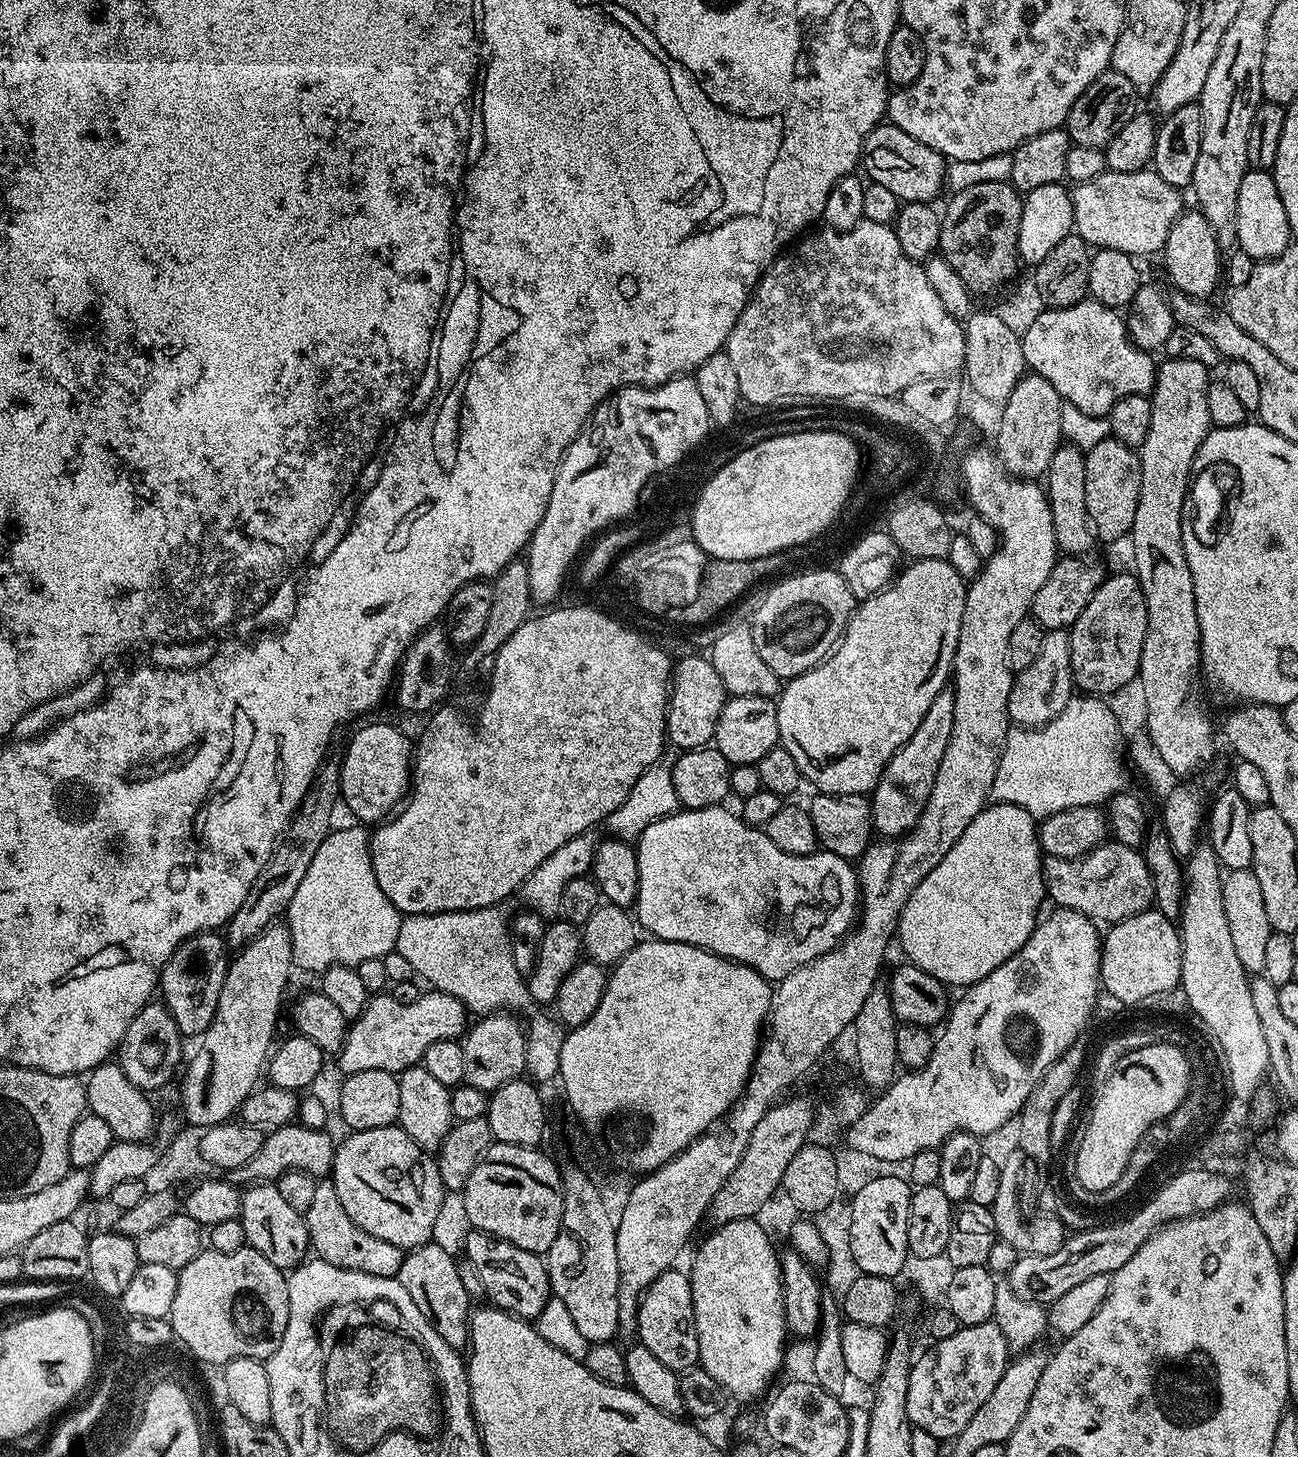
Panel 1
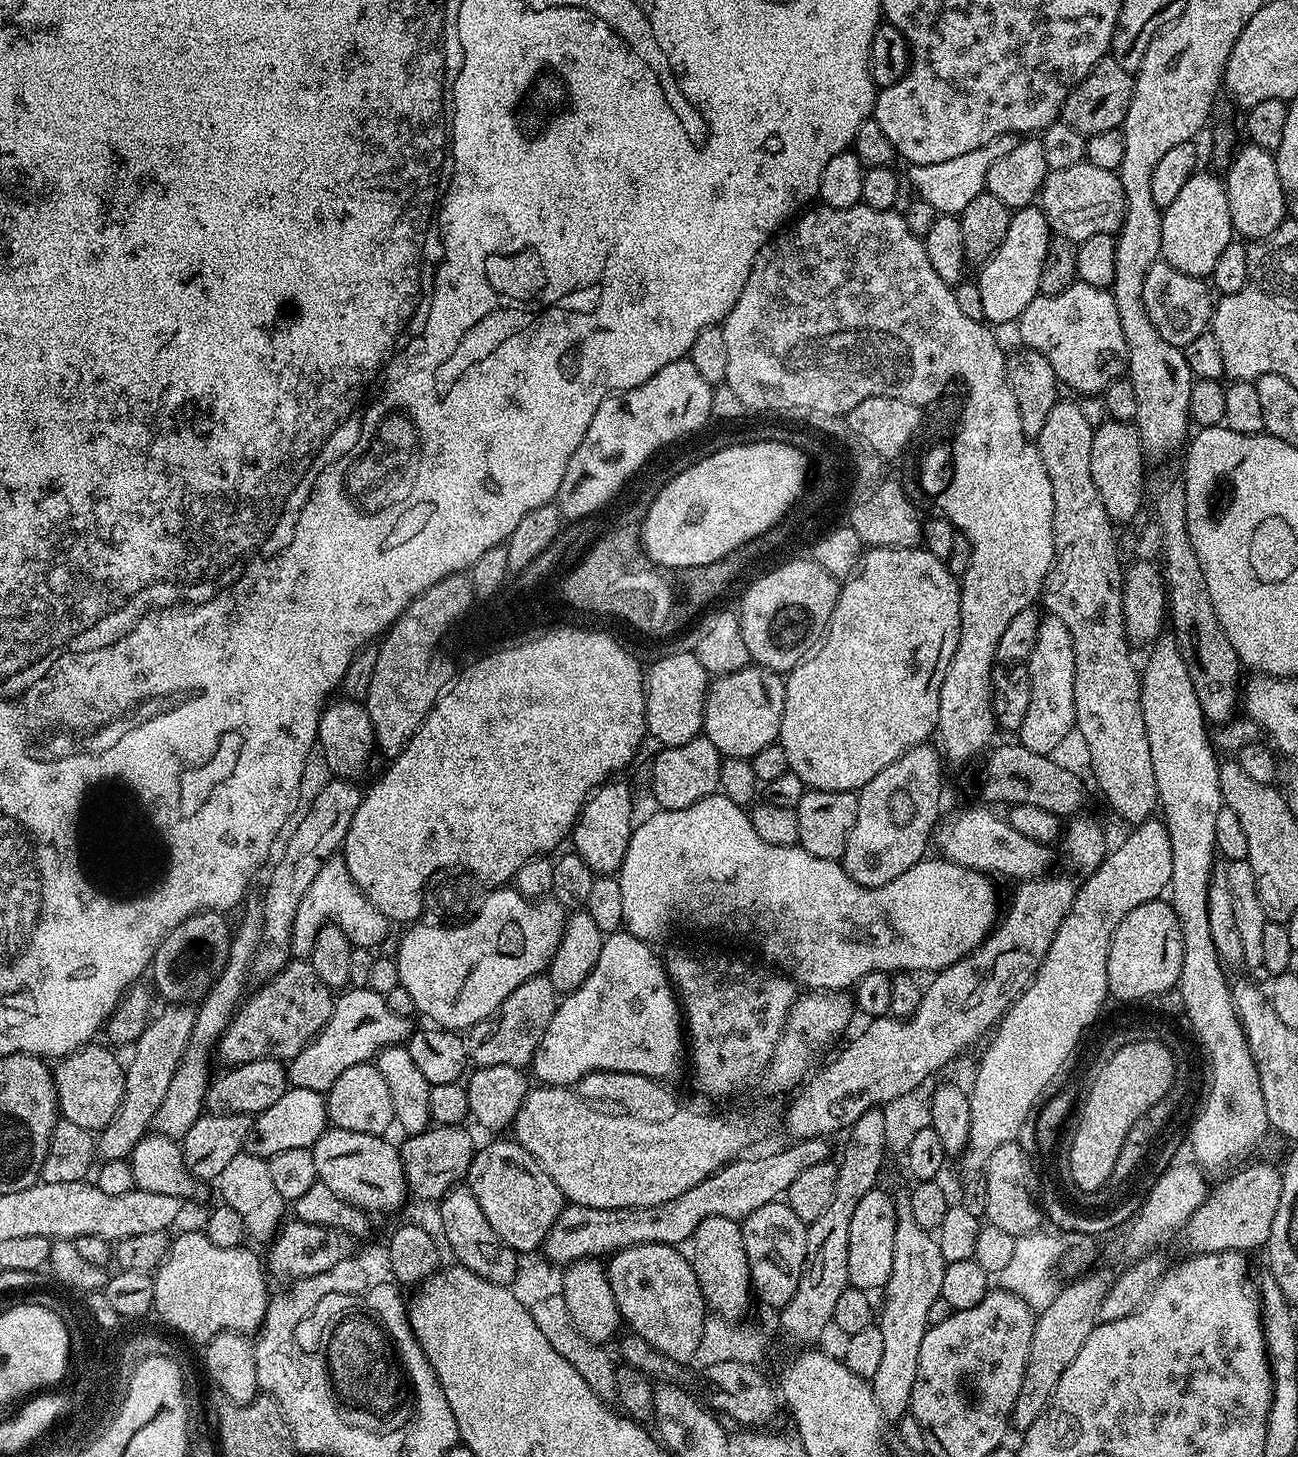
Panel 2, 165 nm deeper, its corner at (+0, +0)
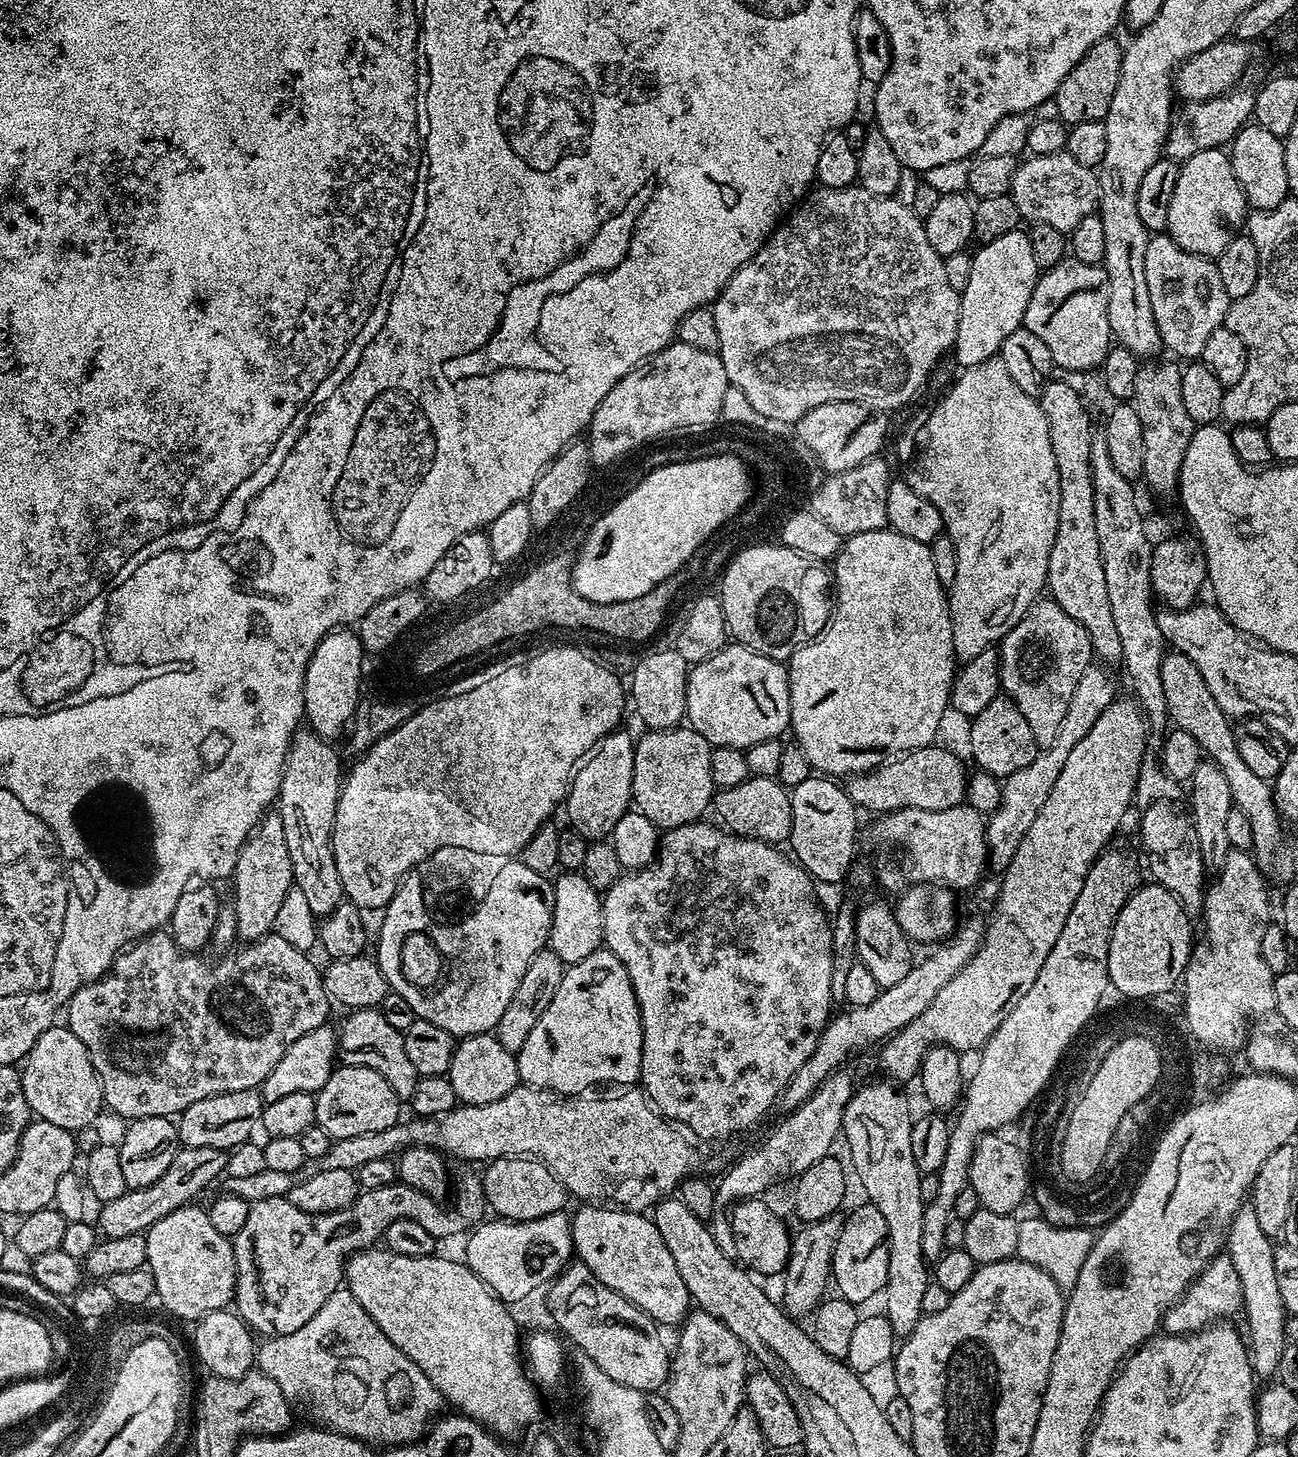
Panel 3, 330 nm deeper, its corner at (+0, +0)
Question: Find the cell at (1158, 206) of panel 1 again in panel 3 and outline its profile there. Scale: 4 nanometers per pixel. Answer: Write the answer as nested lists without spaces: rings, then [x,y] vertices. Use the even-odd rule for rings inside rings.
[[[1067,150],[1045,156],[1029,155],[1027,159],[1017,163],[1010,193],[1025,221],[1049,224],[1070,234],[1078,222],[1082,222],[1082,218],[1097,211],[1100,203],[1100,177],[1093,169],[1078,166]]]

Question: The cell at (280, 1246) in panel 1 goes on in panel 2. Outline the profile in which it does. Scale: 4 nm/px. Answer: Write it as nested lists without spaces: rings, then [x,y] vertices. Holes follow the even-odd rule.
[[[239,1152],[226,1166],[222,1166],[222,1174],[218,1177],[220,1184],[219,1199],[225,1204],[234,1206],[235,1212],[242,1217],[242,1226],[249,1237],[256,1240],[268,1242],[275,1237],[285,1223],[284,1208],[286,1212],[286,1202],[282,1194],[278,1194],[278,1189],[270,1179],[270,1166],[263,1156],[255,1156],[249,1152]]]

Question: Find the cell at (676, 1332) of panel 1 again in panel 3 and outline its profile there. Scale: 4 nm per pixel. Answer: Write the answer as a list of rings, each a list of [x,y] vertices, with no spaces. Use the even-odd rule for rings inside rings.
[[[585,1203],[576,1213],[574,1211],[571,1213],[570,1219],[575,1255],[589,1268],[594,1277],[598,1278],[598,1281],[617,1291],[660,1326],[665,1324],[680,1326],[687,1319],[690,1297],[686,1290],[686,1282],[682,1282],[682,1274],[678,1274],[678,1265],[670,1255],[670,1250],[666,1250],[666,1242],[662,1242],[662,1234],[658,1234],[658,1226],[651,1218],[638,1212],[629,1212],[627,1208]]]

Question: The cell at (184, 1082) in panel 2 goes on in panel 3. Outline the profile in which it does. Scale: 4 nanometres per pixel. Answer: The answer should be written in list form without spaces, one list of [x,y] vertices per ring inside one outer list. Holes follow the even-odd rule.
[[[269,811],[256,823],[238,854],[236,871],[232,873],[230,883],[230,902],[237,918],[237,937],[241,941],[251,942],[269,935],[274,926],[274,918],[278,918],[278,910],[286,898],[286,890],[294,887],[290,850],[286,850],[286,834],[282,834],[279,812]]]

